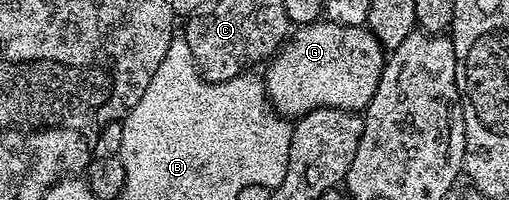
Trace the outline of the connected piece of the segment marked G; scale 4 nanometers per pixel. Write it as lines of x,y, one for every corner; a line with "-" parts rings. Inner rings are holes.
322,18
315,24
300,25
268,61
269,69
263,72
265,93
274,108
286,118
300,118
316,108
338,108
360,113
369,105
379,86
386,59
386,49
372,36
368,27
339,26

